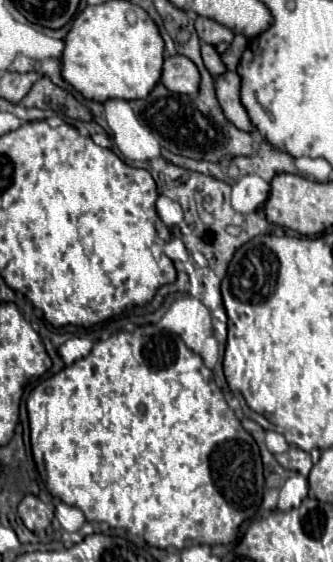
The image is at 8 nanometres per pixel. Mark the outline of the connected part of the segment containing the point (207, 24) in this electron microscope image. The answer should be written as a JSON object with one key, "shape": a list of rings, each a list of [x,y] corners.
{"shape":[[[198,16],[196,18],[196,32],[200,36],[200,40],[216,46],[220,42],[232,42],[234,38],[234,32],[210,18],[204,18],[204,16]]]}

